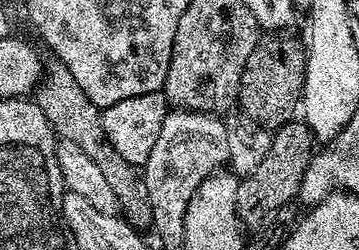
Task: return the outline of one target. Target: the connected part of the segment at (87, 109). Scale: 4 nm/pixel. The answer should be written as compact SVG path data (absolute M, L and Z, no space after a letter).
M54 59L48 60L45 72L34 90L33 99L41 107L41 111L45 111L45 119L49 119L56 134L62 140L77 143L77 147L81 147L81 151L85 151L85 155L89 155L89 159L97 163L97 168L105 174L113 195L117 195L119 213L134 229L146 230L153 219L153 207L149 203L149 191L143 182L140 166L129 163L129 159L121 159L121 155L117 155L117 150L111 146L105 135L101 110L91 102L89 95L85 95L85 91L81 91L69 67Z

